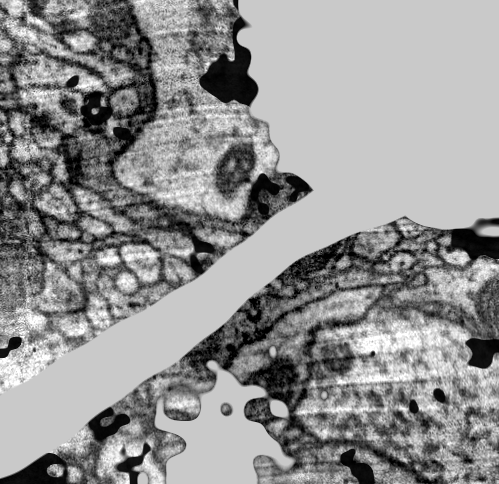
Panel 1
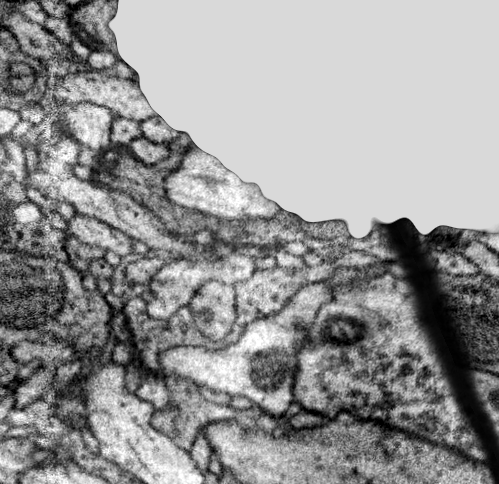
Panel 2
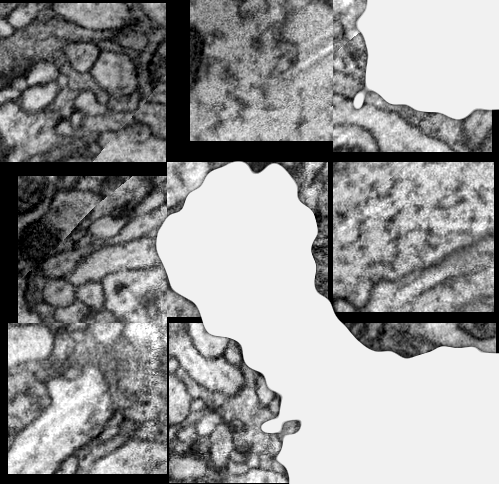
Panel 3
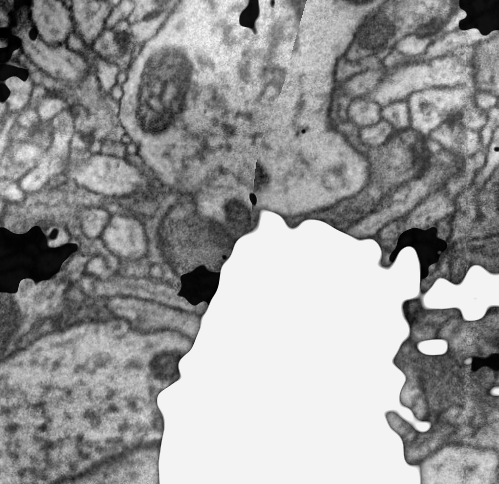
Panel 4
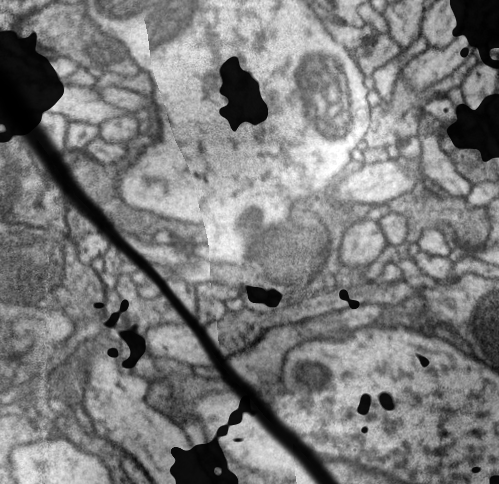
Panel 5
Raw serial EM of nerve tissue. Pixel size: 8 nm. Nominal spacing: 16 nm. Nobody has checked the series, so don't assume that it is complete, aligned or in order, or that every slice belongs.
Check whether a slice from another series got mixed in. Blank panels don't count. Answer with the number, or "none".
none

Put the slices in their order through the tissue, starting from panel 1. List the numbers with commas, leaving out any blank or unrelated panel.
1, 3, 4, 5, 2

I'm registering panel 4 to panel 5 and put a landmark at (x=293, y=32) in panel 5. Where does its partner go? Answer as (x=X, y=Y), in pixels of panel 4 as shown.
(x=194, y=25)

